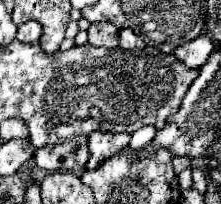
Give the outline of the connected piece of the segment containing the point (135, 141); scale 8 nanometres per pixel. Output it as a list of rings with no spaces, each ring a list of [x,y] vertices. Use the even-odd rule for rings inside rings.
[[[142,126],[140,130],[136,130],[136,132],[132,134],[132,140],[130,140],[128,146],[130,146],[132,150],[138,150],[138,148],[150,144],[150,140],[154,138],[154,134],[156,134],[156,128],[154,128],[154,126]]]

